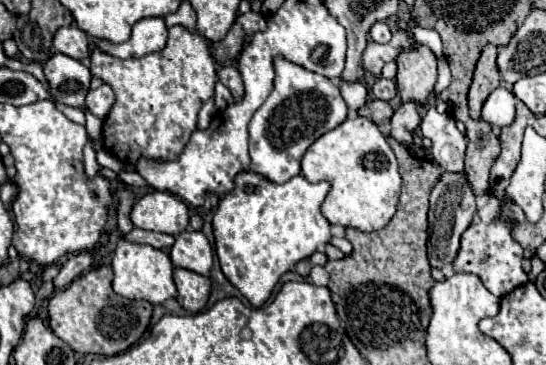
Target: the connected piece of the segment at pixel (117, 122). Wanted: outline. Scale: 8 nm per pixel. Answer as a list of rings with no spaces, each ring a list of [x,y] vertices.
[[[174,26],[168,30],[164,50],[142,58],[120,60],[94,48],[90,72],[110,84],[116,94],[114,108],[102,126],[104,144],[108,152],[126,162],[128,170],[136,170],[134,160],[138,156],[174,160],[188,144],[190,134],[198,126],[198,112],[214,96],[214,84],[218,80],[218,62],[208,46],[210,42],[202,34]]]

